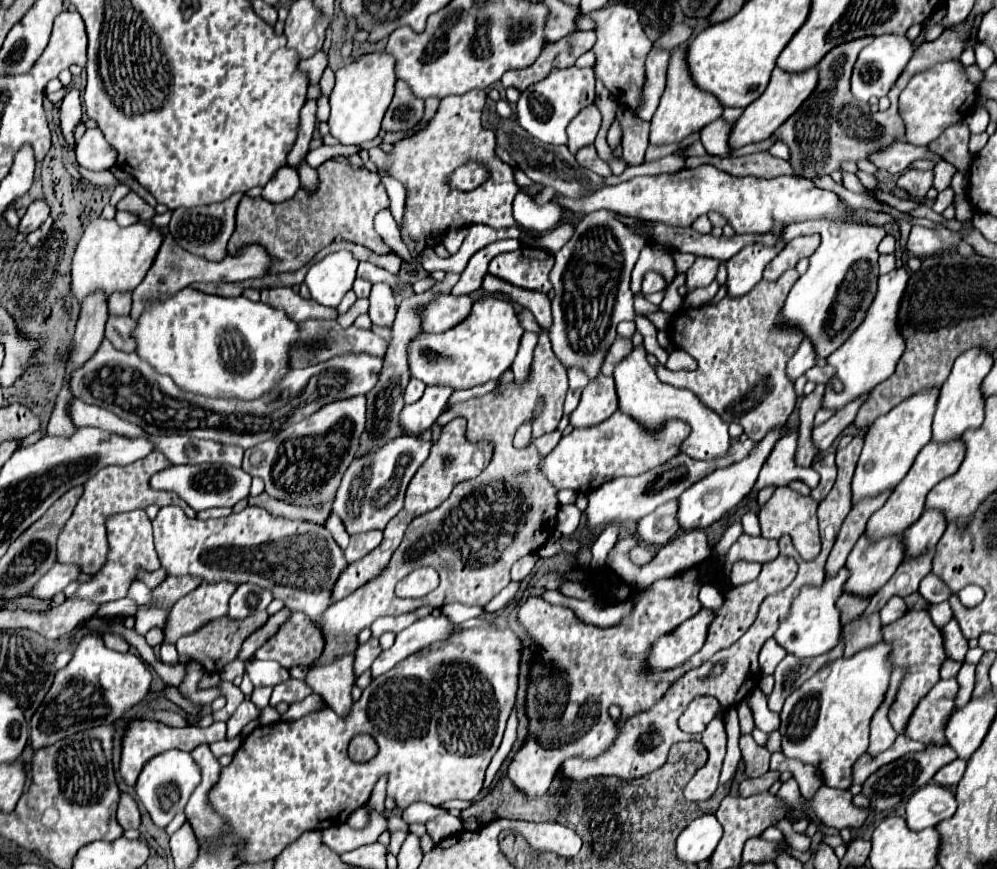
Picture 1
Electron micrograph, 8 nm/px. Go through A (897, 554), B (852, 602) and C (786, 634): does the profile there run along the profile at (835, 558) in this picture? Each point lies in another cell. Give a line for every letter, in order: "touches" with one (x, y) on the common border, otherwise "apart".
A: touches (851, 550)
B: apart
C: touches (836, 574)

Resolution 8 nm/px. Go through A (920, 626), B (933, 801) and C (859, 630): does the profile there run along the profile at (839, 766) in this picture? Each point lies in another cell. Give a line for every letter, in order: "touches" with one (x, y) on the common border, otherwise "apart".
A: touches (888, 653)
B: apart
C: touches (862, 650)

